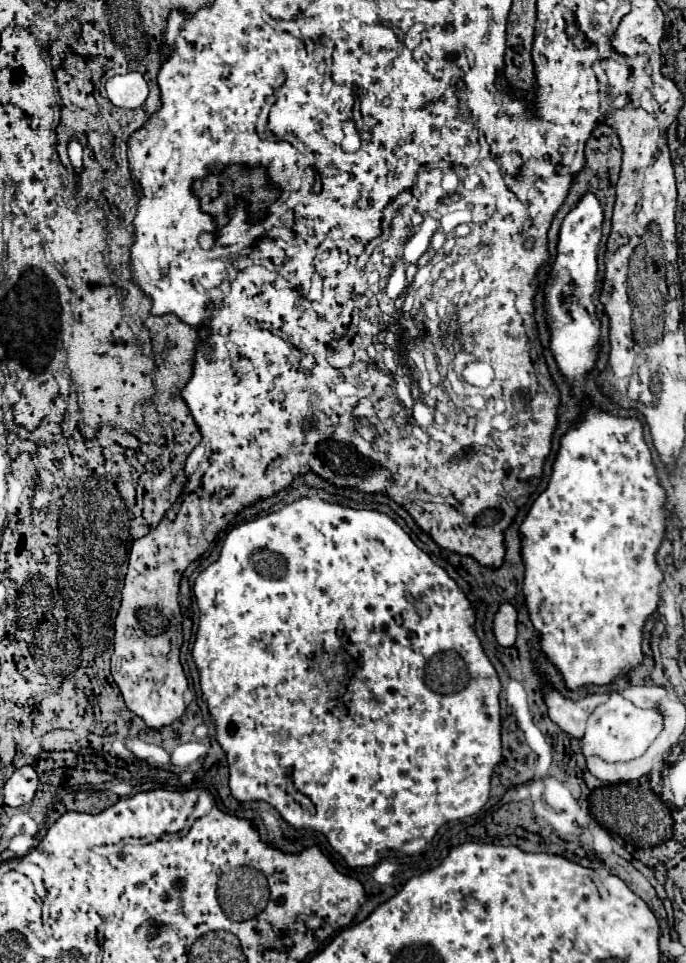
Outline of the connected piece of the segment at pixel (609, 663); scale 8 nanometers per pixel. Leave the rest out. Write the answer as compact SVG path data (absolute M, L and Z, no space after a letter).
M588 403L588 411L584 413L582 421L576 423L562 439L560 439L560 449L552 467L552 477L548 483L548 489L534 501L534 505L528 511L528 517L520 525L520 535L522 535L522 559L526 565L526 577L524 577L524 595L526 595L526 605L530 619L534 627L540 633L540 643L542 651L548 655L548 659L560 669L566 687L576 691L582 685L608 685L612 679L626 675L634 667L638 667L644 659L640 643L642 643L642 627L646 619L656 613L658 601L660 601L660 585L662 585L662 571L654 559L662 537L666 529L666 519L670 513L664 511L664 489L658 483L656 469L652 463L650 449L644 441L642 435L642 423L638 419L620 419L614 415L608 415L606 411L600 411Z

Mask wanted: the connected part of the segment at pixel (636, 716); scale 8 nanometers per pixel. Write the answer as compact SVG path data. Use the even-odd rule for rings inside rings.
M612 693L610 699L606 703L598 705L594 709L594 713L590 715L588 729L582 739L582 745L584 745L582 751L586 757L598 755L604 761L612 761L612 763L632 761L632 759L638 759L638 755L642 755L642 751L646 751L646 747L658 737L660 731L662 731L662 715L658 711L640 709L640 707L632 705L628 699L624 699L620 693ZM644 739L646 739L646 747L644 747Z

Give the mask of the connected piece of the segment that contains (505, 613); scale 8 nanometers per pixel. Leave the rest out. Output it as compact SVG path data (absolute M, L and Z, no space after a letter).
M503 603L495 614L492 626L497 643L502 647L514 647L517 637L517 611L509 603Z

